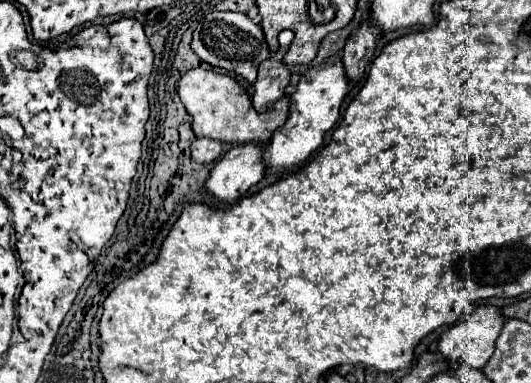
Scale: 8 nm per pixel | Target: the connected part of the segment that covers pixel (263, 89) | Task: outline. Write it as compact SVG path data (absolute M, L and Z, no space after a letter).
M282 30L278 36L280 50L258 66L258 80L254 84L256 92L252 102L254 102L254 108L260 112L268 112L270 106L286 94L286 86L290 84L290 70L286 68L282 58L288 52L292 38L294 34L290 30Z

